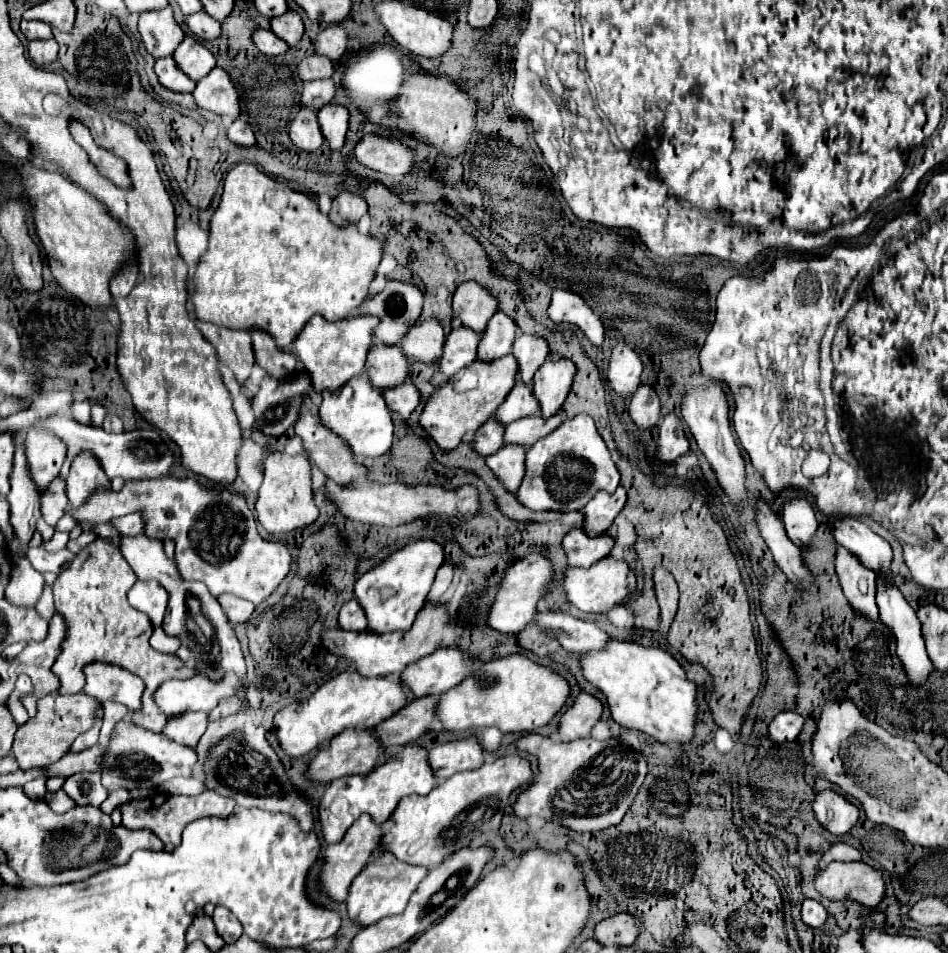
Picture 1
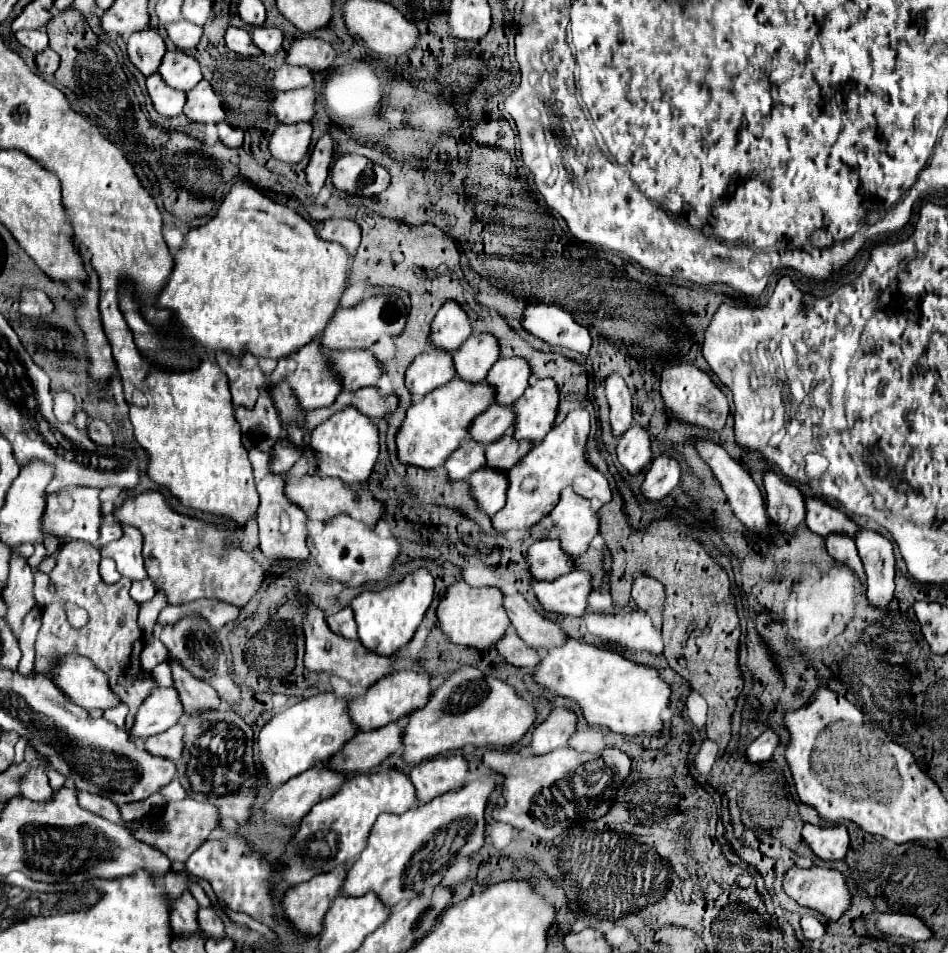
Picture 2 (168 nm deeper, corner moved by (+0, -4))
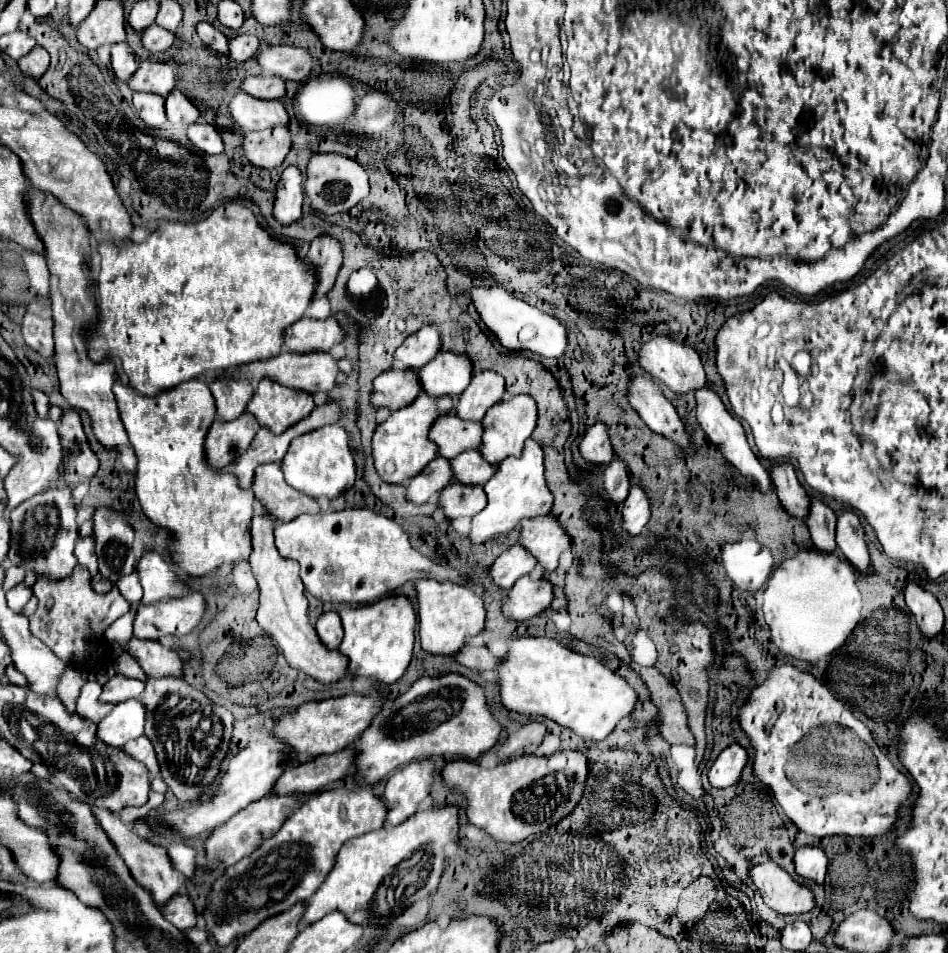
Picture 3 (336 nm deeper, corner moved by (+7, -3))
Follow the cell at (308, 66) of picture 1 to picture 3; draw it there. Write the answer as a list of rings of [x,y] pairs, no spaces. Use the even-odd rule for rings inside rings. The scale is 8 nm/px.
[[[270,74],[250,76],[250,78],[242,80],[240,90],[254,98],[260,98],[260,100],[278,100],[286,94],[286,82],[280,80],[278,76],[270,76]]]

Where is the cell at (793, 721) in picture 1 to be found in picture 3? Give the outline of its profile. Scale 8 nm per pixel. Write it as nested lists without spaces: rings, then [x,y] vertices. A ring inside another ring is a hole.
[[[732,744],[726,750],[722,750],[708,770],[710,786],[724,790],[724,788],[736,784],[742,774],[742,768],[746,766],[746,760],[748,760],[748,754],[738,744]]]

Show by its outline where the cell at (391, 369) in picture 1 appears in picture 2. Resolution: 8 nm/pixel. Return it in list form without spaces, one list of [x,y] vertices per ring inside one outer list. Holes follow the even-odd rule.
[[[371,349],[335,351],[331,353],[331,365],[341,373],[345,389],[375,385],[383,375],[383,367]]]

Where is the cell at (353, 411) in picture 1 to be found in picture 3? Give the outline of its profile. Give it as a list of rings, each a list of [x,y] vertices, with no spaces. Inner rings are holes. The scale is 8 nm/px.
[[[330,424],[324,428],[312,430],[304,436],[298,436],[296,440],[292,440],[288,454],[282,460],[282,472],[286,482],[306,496],[312,496],[312,498],[326,496],[328,500],[340,496],[342,492],[352,488],[356,480],[356,466],[354,466],[352,452],[348,450],[346,430],[338,424]]]

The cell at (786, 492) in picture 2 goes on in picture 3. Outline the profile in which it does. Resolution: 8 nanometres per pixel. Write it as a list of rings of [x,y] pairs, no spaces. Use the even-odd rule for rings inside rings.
[[[708,386],[696,390],[694,396],[696,396],[696,418],[698,418],[698,424],[702,426],[702,430],[706,432],[706,436],[708,436],[716,446],[720,446],[722,454],[724,454],[748,480],[756,482],[756,486],[758,486],[762,492],[770,492],[770,490],[772,490],[772,484],[770,484],[768,472],[766,472],[766,470],[762,468],[762,464],[756,460],[754,452],[750,450],[750,446],[748,446],[748,442],[746,442],[746,434],[744,434],[742,424],[726,410],[726,406],[722,404],[720,396],[718,396],[712,388],[708,388]]]

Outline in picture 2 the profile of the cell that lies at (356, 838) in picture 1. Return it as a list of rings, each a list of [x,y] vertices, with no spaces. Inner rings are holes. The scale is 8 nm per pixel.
[[[339,865],[329,873],[319,873],[309,881],[293,885],[283,899],[285,915],[291,923],[307,935],[317,935],[323,931],[323,919],[329,911],[333,899],[339,895],[345,883],[349,865]]]

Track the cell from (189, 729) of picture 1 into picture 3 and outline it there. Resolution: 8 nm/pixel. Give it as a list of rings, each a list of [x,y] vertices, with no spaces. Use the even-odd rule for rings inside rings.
[[[140,736],[140,738],[136,738],[136,740],[126,742],[126,744],[122,746],[122,750],[124,750],[128,756],[132,756],[134,760],[142,762],[142,764],[148,768],[150,776],[156,776],[156,774],[160,772],[160,766],[156,764],[156,756],[154,756],[154,752],[152,752],[152,742],[150,742],[146,736]]]

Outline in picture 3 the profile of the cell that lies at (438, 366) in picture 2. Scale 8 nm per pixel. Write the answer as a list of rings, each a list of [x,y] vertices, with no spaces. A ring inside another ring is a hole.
[[[384,372],[378,378],[374,378],[374,394],[372,404],[374,408],[388,408],[388,410],[400,410],[418,396],[416,388],[416,374],[414,372]]]

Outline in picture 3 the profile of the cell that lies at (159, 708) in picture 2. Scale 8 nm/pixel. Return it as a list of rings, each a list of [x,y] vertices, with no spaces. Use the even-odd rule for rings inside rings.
[[[126,700],[116,704],[98,722],[96,738],[112,748],[122,748],[128,740],[144,734],[144,704],[140,700]]]

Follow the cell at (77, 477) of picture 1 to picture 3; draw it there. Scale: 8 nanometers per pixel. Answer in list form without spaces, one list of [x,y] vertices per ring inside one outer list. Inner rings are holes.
[[[70,488],[48,490],[36,494],[12,510],[12,530],[10,530],[10,552],[8,558],[12,564],[30,568],[36,576],[48,580],[62,580],[72,574],[76,566],[74,546],[78,540],[76,528],[76,510],[72,506]]]

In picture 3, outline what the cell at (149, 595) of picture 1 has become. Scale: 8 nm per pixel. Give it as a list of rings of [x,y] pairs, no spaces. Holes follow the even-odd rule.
[[[128,574],[128,576],[116,576],[112,578],[112,584],[120,590],[120,594],[130,602],[136,604],[142,600],[142,588],[140,588],[140,580],[136,574]]]

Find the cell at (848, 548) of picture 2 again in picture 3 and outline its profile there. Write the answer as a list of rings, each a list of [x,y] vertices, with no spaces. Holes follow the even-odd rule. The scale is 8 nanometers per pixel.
[[[818,498],[810,500],[808,506],[808,516],[806,516],[806,526],[810,530],[812,542],[824,550],[824,552],[832,552],[836,548],[836,514],[822,504]]]

